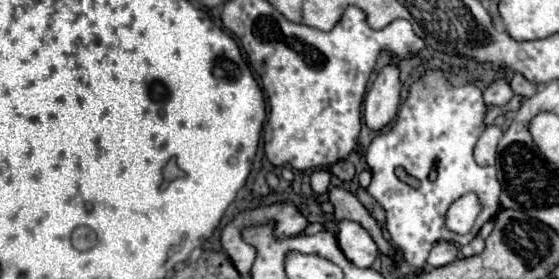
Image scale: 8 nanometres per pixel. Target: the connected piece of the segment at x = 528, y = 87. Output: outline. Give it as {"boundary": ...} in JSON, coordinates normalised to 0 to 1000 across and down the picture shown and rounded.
{"boundary":[[[921,265],[921,272],[914,280],[914,315],[918,315],[918,330],[921,330],[925,344],[936,344],[936,351],[950,351],[950,344],[957,337],[957,323],[961,323],[961,308],[946,301],[932,265]]]}

